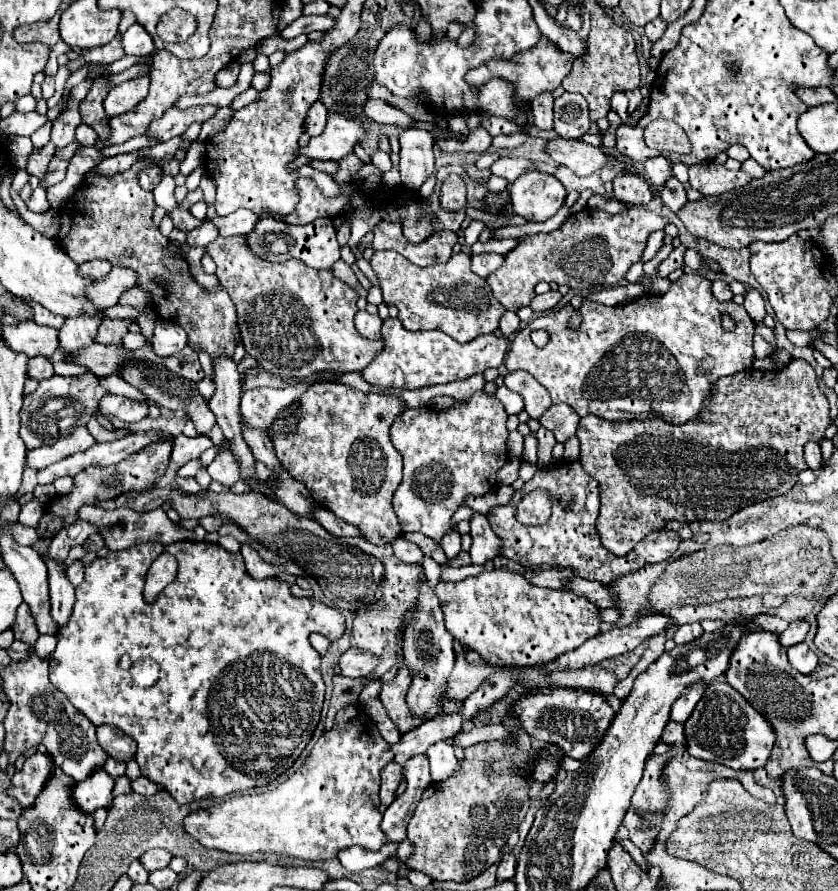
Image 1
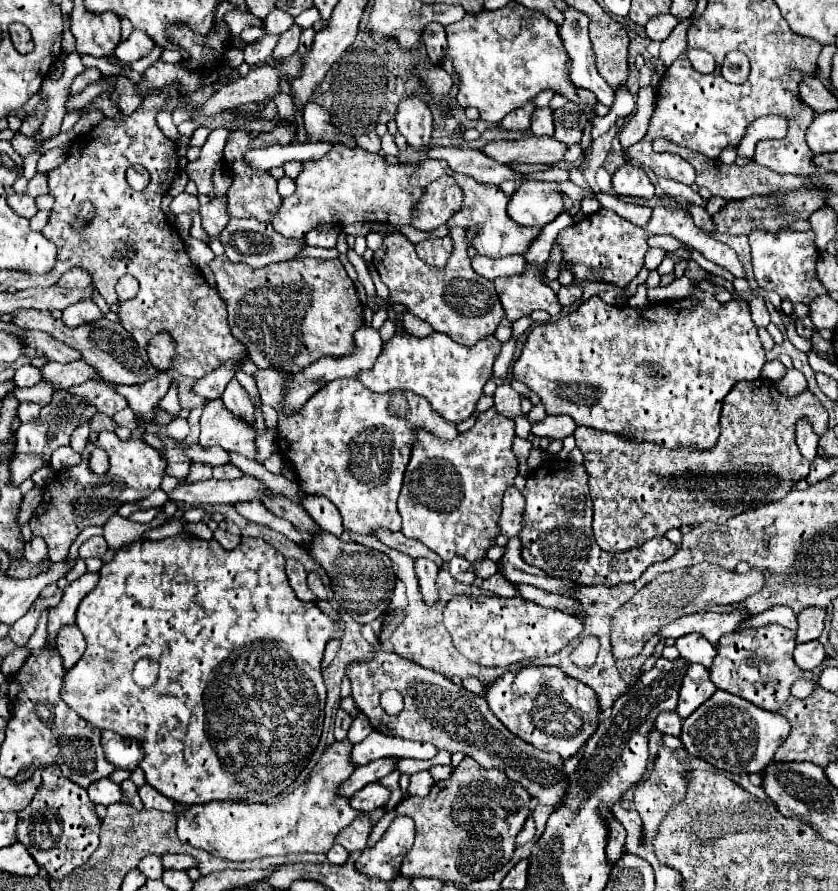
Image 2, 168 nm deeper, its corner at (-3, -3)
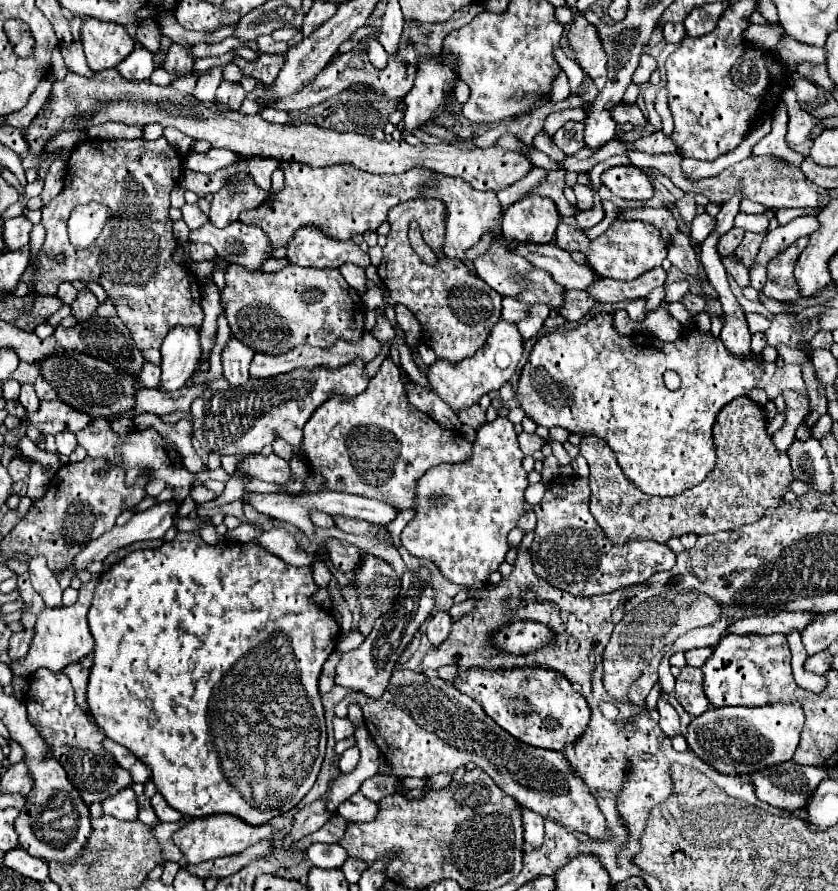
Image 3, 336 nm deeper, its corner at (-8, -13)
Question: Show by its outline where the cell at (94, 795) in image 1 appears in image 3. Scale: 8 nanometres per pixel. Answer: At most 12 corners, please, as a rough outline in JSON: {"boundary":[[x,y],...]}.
{"boundary":[[133,789],[105,799],[103,811],[117,819],[137,819]]}

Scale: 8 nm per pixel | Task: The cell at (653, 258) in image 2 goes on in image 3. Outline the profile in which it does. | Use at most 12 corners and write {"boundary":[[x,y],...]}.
{"boundary":[[655,267],[633,283],[597,279],[585,291],[597,303],[647,297],[665,283]]}

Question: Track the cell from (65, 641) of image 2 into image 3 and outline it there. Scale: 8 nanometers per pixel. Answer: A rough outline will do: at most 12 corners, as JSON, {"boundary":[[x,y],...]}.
{"boundary":[[93,655],[67,665],[63,673],[71,679],[77,703],[85,709],[85,687]]}

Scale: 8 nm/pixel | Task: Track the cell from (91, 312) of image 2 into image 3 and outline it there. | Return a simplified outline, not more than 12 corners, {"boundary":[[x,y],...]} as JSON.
{"boundary":[[81,291],[71,303],[77,323],[93,317],[99,301],[91,291]]}

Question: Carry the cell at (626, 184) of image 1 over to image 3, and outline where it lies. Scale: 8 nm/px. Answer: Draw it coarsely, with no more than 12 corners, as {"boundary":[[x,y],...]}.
{"boundary":[[635,165],[611,167],[601,181],[621,199],[651,199],[653,183]]}

